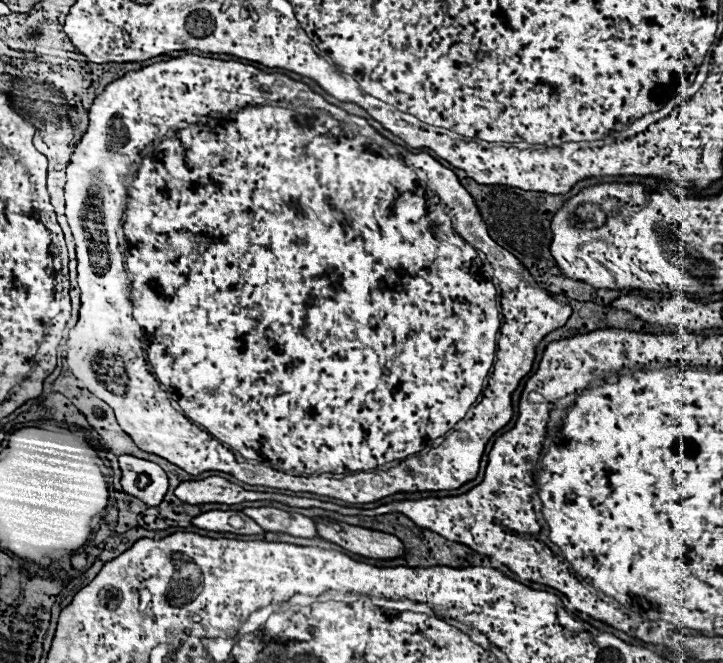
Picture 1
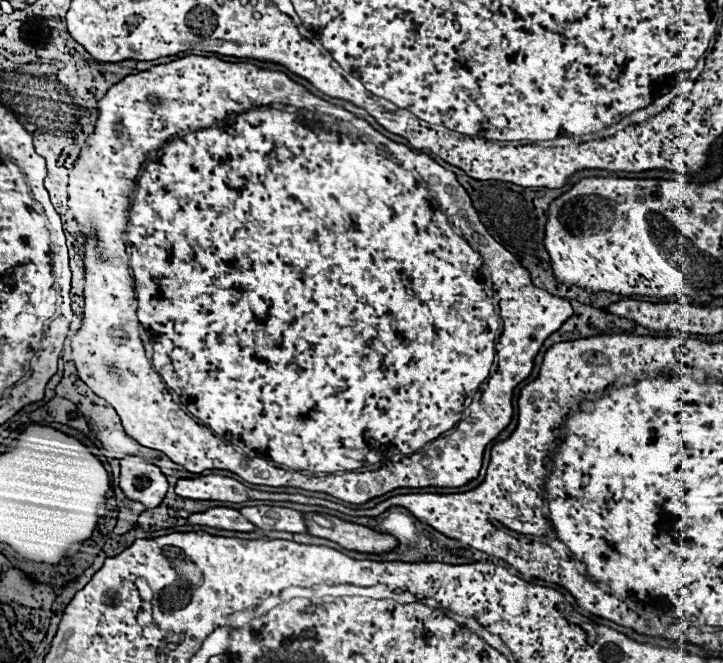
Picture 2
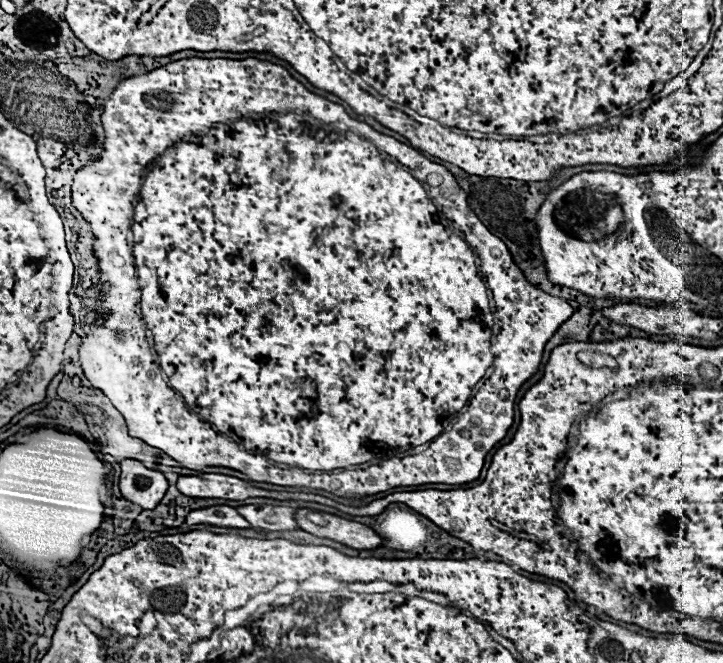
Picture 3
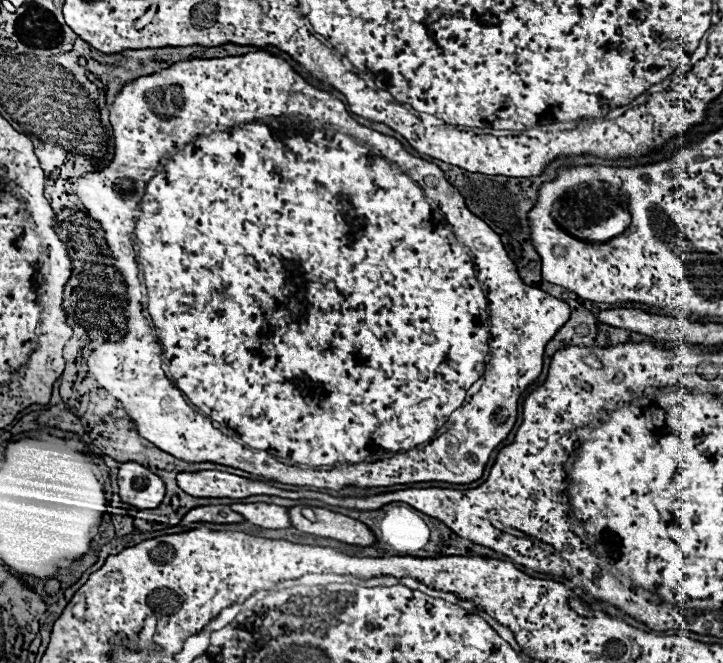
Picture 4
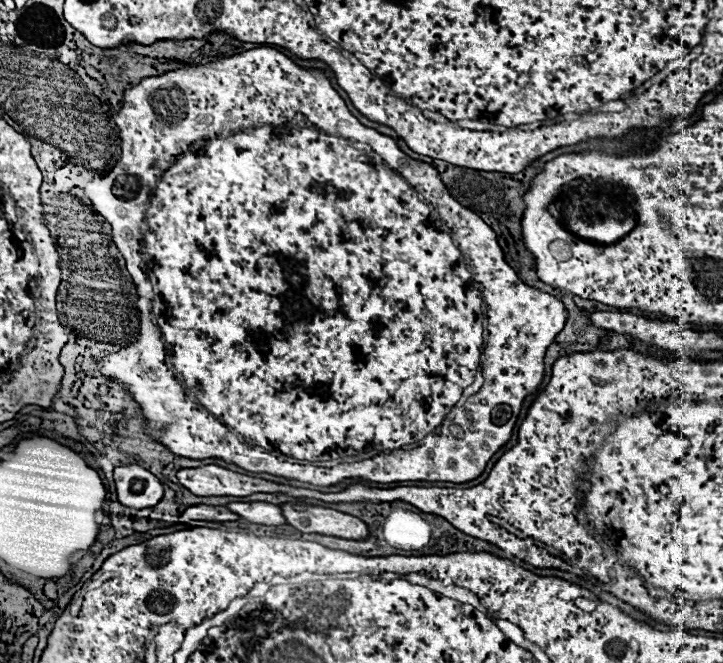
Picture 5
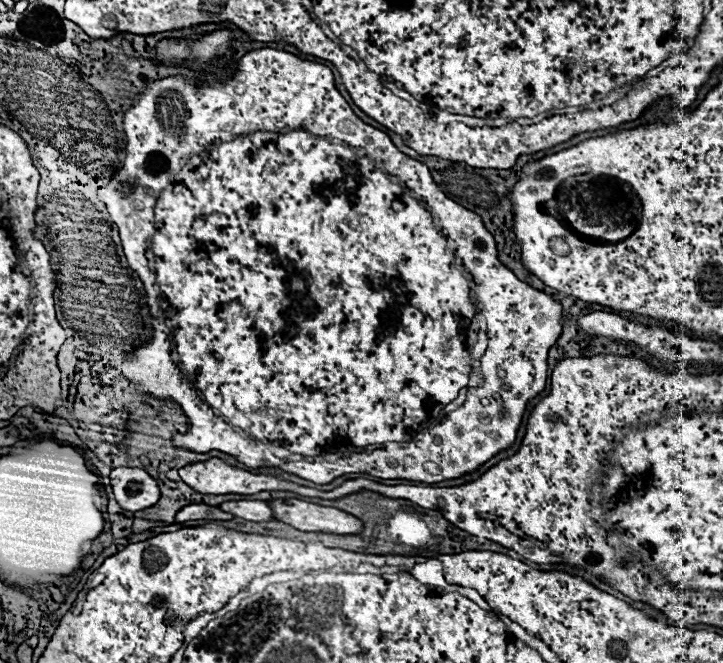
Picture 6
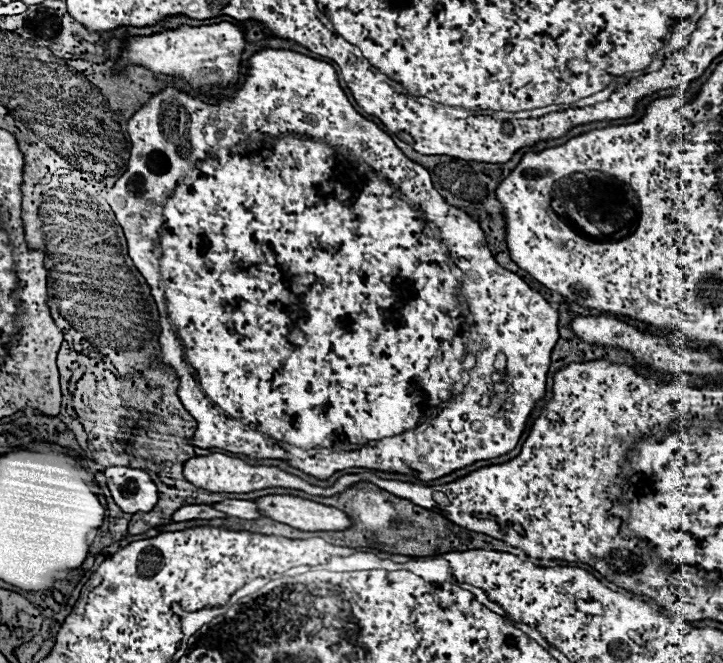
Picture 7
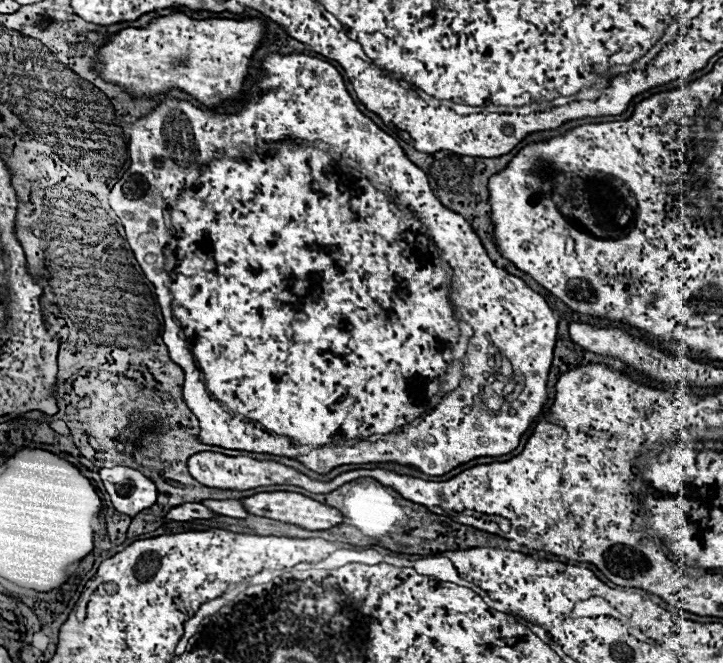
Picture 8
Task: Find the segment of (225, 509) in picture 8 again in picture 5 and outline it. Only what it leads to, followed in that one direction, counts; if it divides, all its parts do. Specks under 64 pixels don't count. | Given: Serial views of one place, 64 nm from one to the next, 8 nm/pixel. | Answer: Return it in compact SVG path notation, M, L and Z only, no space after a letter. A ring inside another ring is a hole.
M232 502L228 508L238 514L240 518L254 522L254 524L264 524L264 526L282 526L286 524L286 518L282 516L280 506L268 504L268 502Z

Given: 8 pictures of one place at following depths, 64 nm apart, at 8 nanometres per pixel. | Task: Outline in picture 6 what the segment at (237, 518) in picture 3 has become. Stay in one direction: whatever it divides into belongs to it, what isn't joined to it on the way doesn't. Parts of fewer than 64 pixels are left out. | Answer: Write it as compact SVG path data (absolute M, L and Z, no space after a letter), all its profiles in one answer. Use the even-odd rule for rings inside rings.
M194 504L186 506L176 514L176 522L188 522L188 520L232 520L232 514L226 514L224 510L216 506L206 506L206 504Z

